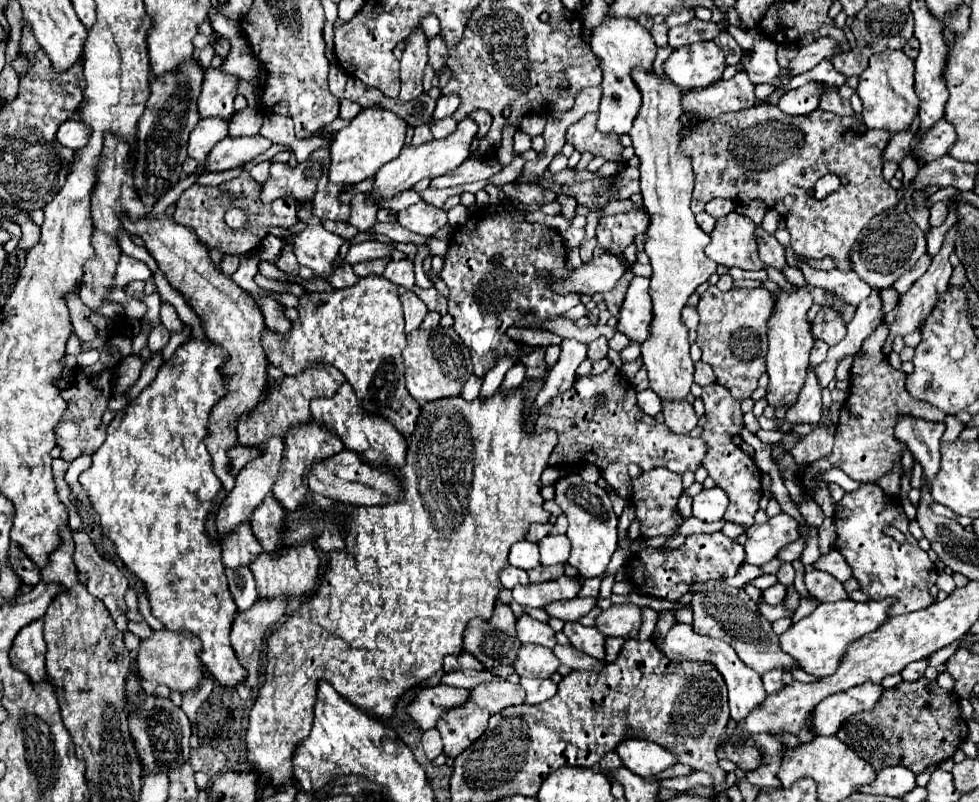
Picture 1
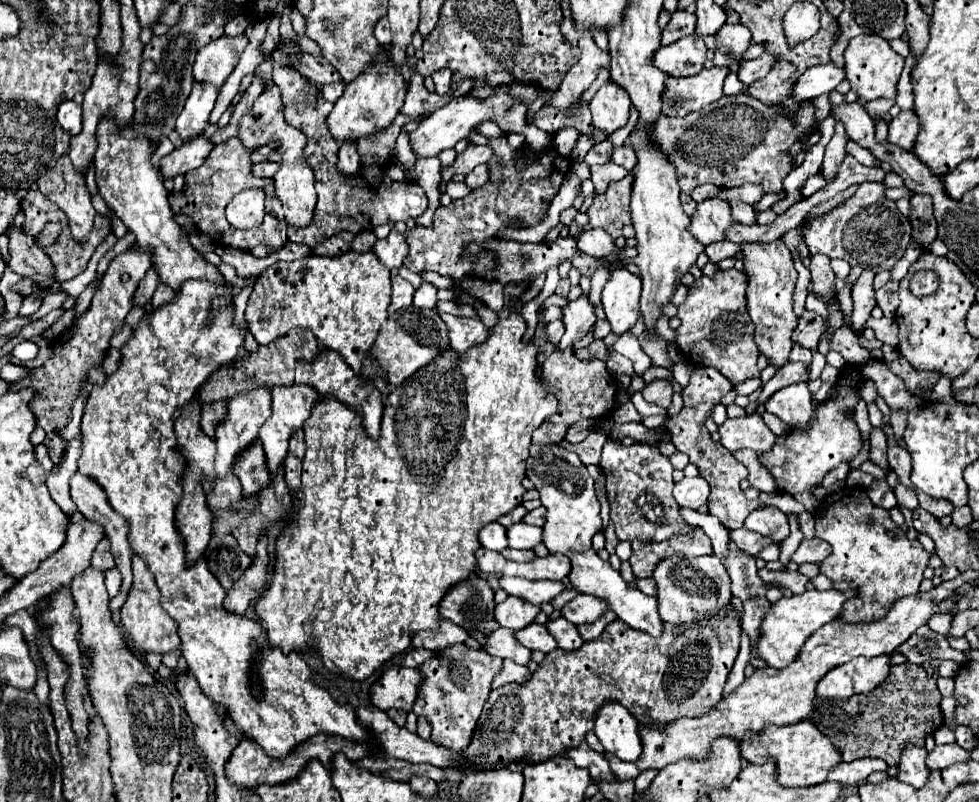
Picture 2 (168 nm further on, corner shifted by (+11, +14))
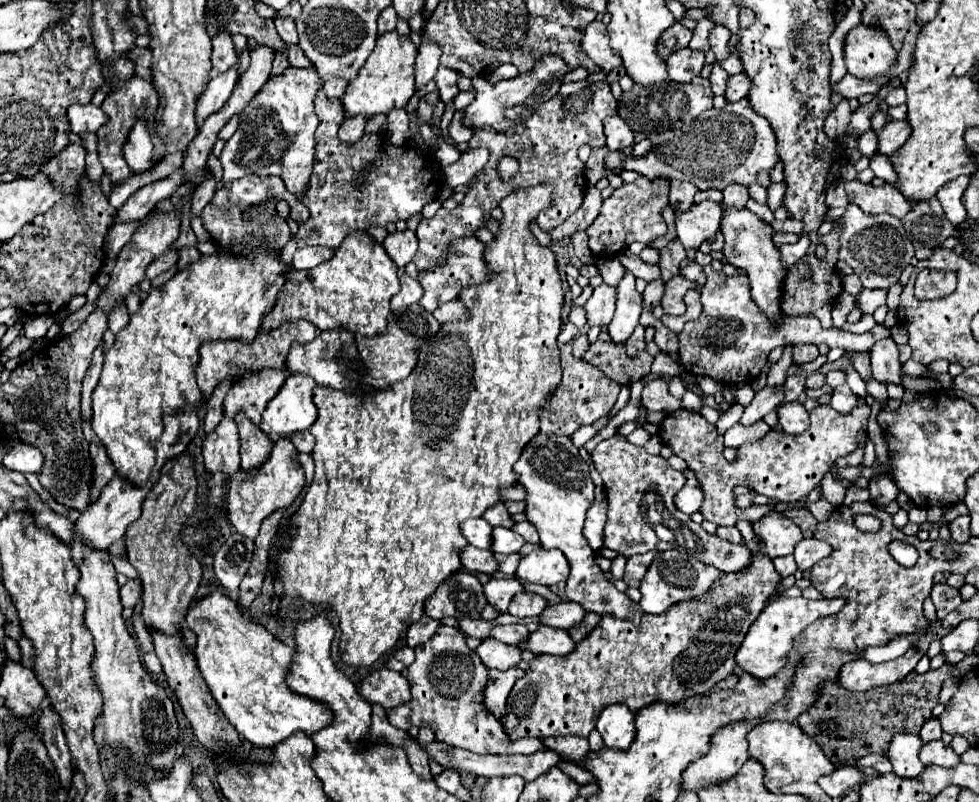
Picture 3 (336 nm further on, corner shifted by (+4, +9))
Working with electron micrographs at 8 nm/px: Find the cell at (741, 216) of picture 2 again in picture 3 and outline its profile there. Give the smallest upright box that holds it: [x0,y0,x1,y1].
[722,182,750,208]

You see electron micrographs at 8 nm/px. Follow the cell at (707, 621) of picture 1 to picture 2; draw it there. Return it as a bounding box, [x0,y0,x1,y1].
[653,555,733,627]

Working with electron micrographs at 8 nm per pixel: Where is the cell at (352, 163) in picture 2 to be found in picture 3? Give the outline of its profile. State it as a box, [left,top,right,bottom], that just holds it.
[338,118,366,144]

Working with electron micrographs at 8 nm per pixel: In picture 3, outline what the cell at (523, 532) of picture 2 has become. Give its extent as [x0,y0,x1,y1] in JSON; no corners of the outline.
[492,528,524,554]

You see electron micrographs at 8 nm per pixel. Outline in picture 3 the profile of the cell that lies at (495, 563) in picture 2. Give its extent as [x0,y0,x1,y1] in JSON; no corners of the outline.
[460,544,498,574]

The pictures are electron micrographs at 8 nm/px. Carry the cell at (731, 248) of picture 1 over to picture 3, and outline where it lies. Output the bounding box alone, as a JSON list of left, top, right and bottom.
[674,200,722,250]

